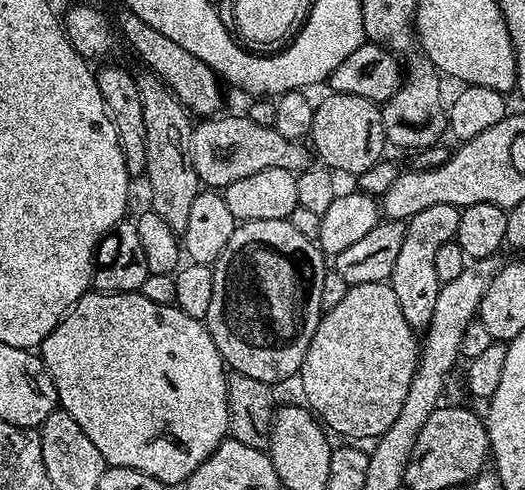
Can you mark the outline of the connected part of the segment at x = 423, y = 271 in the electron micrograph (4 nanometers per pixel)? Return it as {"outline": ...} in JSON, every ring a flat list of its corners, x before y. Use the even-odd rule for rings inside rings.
{"outline":[[443,204,428,206,428,210,420,210,420,214,405,221,400,255,396,257,396,266,388,283,396,294,396,302,400,302,404,319,415,330,425,329,426,325,430,324,432,309,436,306,440,287,436,278,436,250,440,250,440,246,451,243,457,237,459,226,460,209]]}

